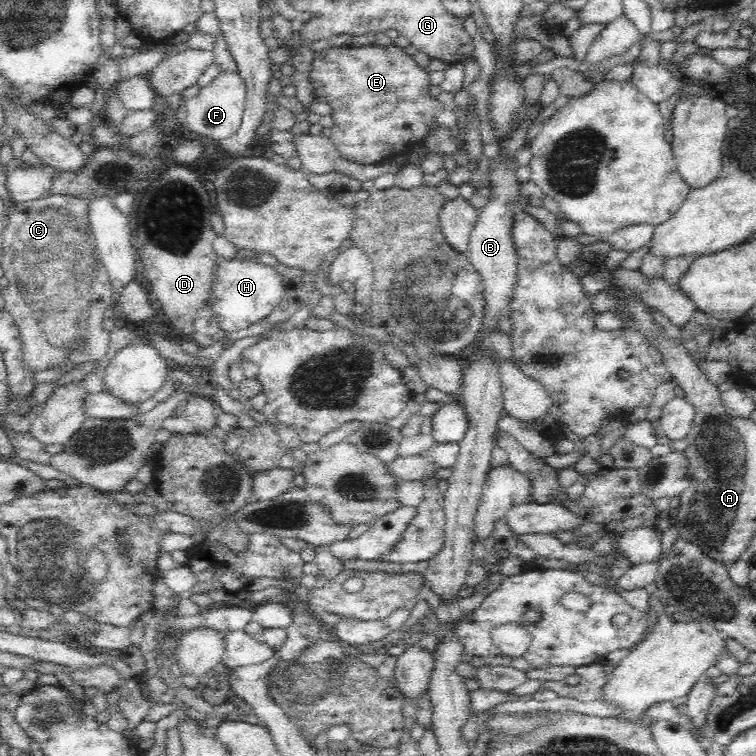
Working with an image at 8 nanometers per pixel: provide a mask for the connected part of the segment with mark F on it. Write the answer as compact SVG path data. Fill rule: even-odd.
M218 66L216 76L204 86L199 86L198 94L193 94L187 104L187 132L208 137L212 140L224 140L234 136L239 130L246 107L247 90L244 77L239 70L226 70Z

